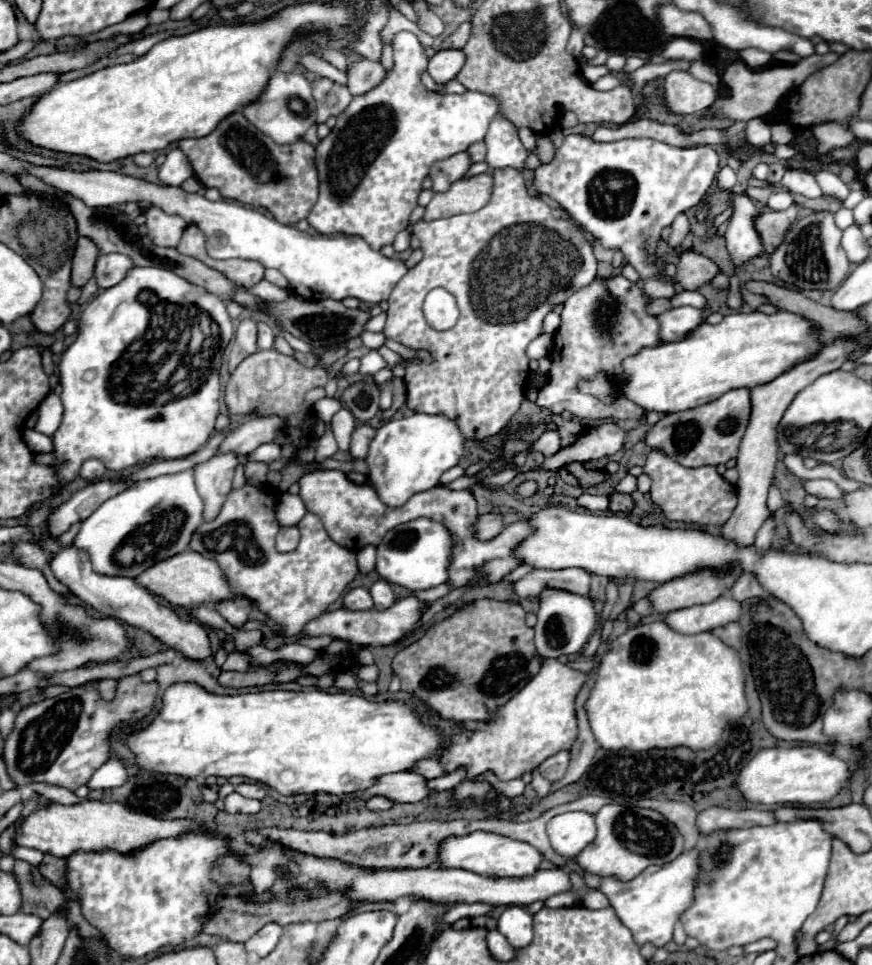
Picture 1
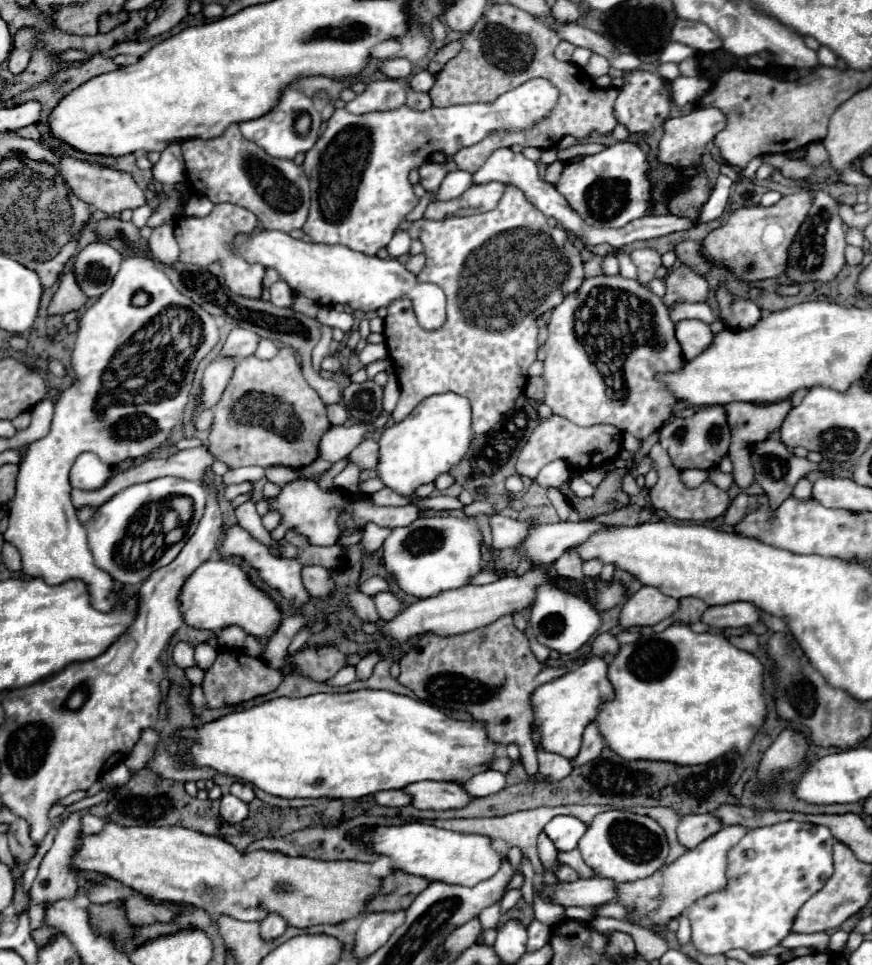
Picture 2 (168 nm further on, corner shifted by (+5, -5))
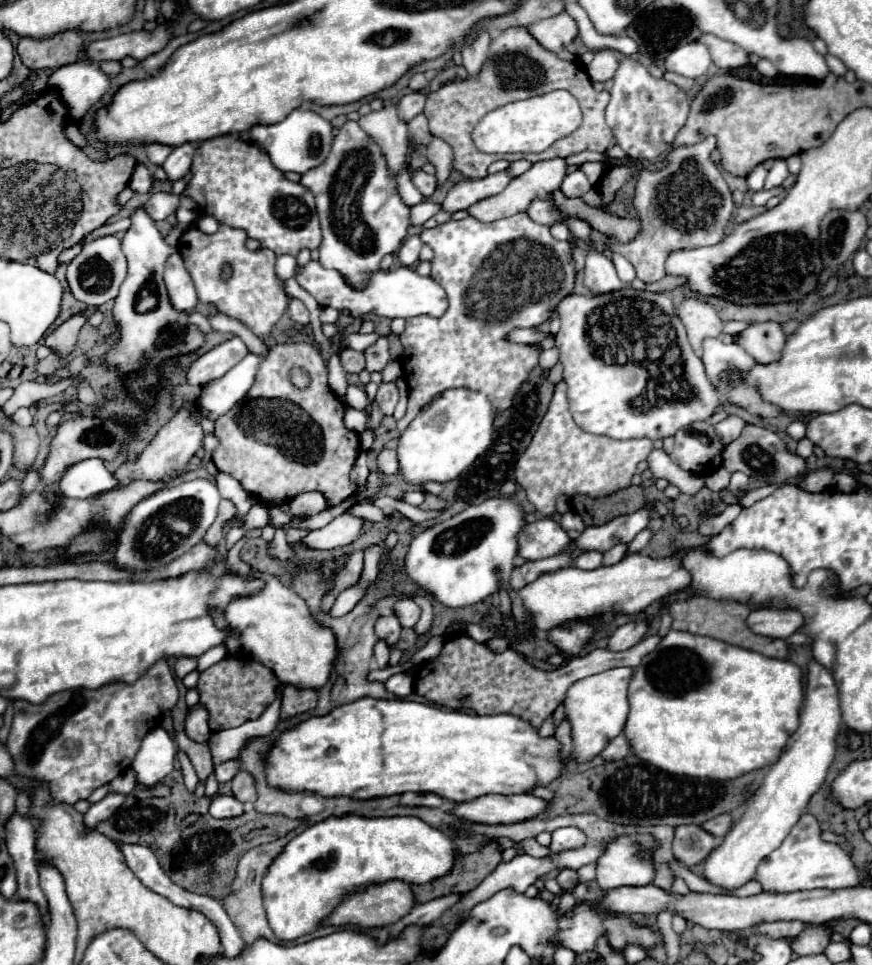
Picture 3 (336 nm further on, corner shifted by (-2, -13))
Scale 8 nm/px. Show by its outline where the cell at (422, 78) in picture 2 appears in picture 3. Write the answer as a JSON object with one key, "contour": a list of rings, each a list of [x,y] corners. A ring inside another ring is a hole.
{"contour":[[[409,93],[399,101],[399,115],[403,115],[405,123],[409,123],[415,115],[419,115],[423,111],[425,99],[427,97],[423,93]]]}

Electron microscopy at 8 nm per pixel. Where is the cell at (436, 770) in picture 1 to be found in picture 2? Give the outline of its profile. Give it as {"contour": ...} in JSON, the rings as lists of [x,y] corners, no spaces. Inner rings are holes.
{"contour":[[[482,771],[480,775],[472,775],[472,779],[468,779],[466,783],[460,783],[460,787],[464,787],[468,791],[468,795],[472,797],[486,797],[492,795],[496,791],[504,789],[504,775],[500,771]]]}

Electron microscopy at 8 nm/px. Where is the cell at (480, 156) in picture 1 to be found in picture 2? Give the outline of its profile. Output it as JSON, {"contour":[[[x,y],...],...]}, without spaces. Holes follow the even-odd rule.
{"contour":[[[510,3],[490,5],[480,23],[476,23],[476,27],[462,39],[460,53],[454,59],[450,59],[444,65],[444,69],[436,75],[436,83],[430,91],[434,107],[448,107],[460,103],[494,103],[502,93],[512,91],[518,85],[536,77],[548,79],[560,91],[560,99],[552,109],[552,115],[540,119],[538,125],[524,129],[522,137],[488,137],[476,145],[460,149],[452,157],[458,169],[464,169],[468,173],[478,171],[488,159],[488,155],[498,147],[520,145],[550,149],[564,135],[586,139],[592,131],[598,131],[602,135],[612,133],[612,129],[616,127],[612,103],[616,101],[618,89],[600,89],[592,85],[584,69],[574,67],[572,63],[558,61],[554,57],[554,49],[558,43],[560,37],[554,29],[546,27],[546,23],[542,23],[526,11],[518,11],[518,7]]]}

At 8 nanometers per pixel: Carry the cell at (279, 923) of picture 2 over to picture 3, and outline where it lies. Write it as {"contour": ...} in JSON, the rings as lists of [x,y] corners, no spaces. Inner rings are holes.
{"contour":[[[343,815],[343,817],[329,817],[325,821],[313,823],[305,827],[301,833],[297,833],[267,867],[261,893],[263,893],[263,907],[269,919],[269,927],[283,941],[293,941],[307,933],[313,933],[323,925],[323,921],[333,913],[333,909],[347,895],[355,891],[365,891],[369,885],[377,885],[393,879],[421,885],[437,877],[443,877],[455,861],[453,849],[455,849],[453,841],[443,831],[427,825],[419,817]]]}

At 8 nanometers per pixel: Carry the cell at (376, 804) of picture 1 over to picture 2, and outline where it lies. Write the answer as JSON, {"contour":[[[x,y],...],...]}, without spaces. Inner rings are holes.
{"contour":[[[378,791],[374,799],[378,805],[384,805],[384,807],[402,807],[410,803],[410,797],[404,791]]]}

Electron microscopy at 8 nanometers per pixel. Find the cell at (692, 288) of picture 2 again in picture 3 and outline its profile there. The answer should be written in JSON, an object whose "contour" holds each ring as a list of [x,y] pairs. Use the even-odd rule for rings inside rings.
{"contour":[[[697,297],[683,299],[677,307],[677,317],[683,321],[689,343],[699,357],[703,353],[703,339],[723,333],[723,321],[717,317],[717,311]]]}

